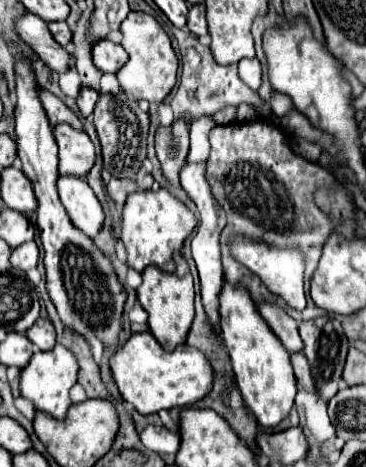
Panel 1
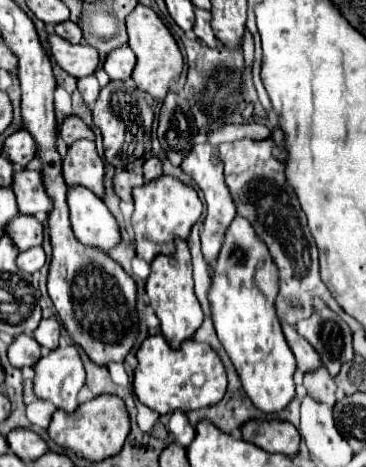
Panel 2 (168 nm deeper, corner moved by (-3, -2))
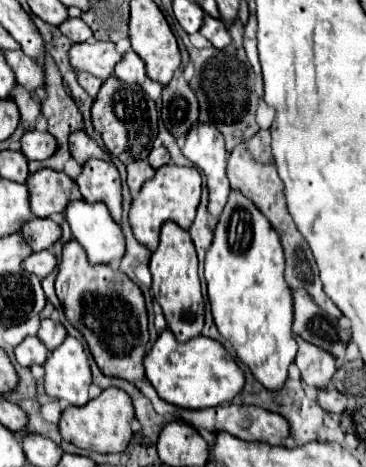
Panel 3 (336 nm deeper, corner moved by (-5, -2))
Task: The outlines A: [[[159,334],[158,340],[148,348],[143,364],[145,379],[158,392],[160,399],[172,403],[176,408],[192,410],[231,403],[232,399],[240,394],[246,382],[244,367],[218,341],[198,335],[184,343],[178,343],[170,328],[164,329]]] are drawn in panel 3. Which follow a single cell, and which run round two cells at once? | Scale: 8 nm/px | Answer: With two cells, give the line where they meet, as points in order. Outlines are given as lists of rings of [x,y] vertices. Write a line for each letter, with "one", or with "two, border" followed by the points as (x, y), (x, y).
A: one

